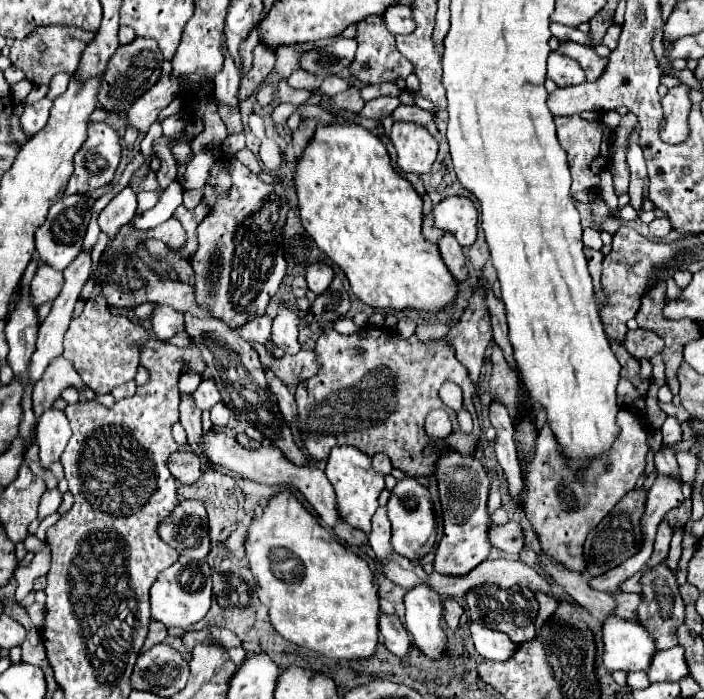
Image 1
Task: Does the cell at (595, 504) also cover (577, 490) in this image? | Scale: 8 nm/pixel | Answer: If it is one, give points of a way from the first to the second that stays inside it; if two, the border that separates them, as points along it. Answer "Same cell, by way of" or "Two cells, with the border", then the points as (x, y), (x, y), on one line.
Same cell, by way of (588, 496)

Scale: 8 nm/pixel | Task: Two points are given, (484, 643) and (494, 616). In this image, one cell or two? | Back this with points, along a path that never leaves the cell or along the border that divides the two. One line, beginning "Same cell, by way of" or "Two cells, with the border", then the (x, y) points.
Two cells, with the border (470, 621), (478, 622), (497, 632), (504, 632), (513, 642), (520, 645)

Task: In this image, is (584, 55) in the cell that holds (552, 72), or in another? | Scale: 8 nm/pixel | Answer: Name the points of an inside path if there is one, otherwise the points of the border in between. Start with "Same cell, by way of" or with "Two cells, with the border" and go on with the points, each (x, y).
Two cells, with the border (557, 51), (561, 54), (565, 53), (565, 56), (570, 56), (579, 62), (581, 68), (585, 71), (586, 81)

